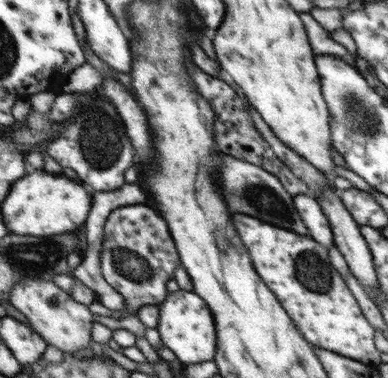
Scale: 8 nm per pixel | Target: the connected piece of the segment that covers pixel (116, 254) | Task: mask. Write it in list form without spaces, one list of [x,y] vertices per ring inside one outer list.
[[[124,205],[114,209],[106,220],[105,234],[101,248],[101,271],[109,285],[118,292],[124,302],[125,310],[112,310],[115,316],[129,319],[131,312],[147,305],[162,305],[166,301],[168,280],[174,279],[174,270],[181,264],[177,248],[173,242],[162,215],[150,205]]]

